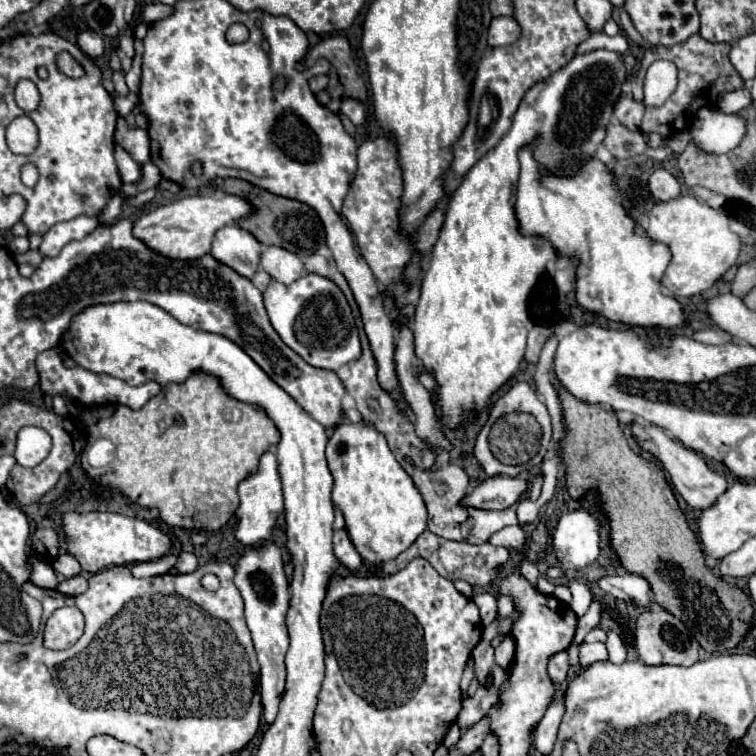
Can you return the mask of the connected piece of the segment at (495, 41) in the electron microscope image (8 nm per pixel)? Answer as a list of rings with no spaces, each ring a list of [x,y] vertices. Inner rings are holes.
[[[501,16],[491,20],[487,42],[489,46],[507,46],[507,44],[513,44],[519,34],[521,34],[521,28],[517,28],[517,22],[509,16]]]

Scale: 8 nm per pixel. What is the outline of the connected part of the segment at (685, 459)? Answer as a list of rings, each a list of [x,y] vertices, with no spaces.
[[[635,420],[635,422],[631,422],[631,434],[641,450],[651,452],[663,464],[663,468],[671,476],[671,484],[675,486],[675,490],[685,498],[685,502],[691,508],[705,510],[705,508],[709,508],[709,504],[713,504],[713,500],[717,500],[717,496],[721,496],[727,490],[727,480],[723,476],[719,476],[717,472],[713,472],[707,466],[707,462],[703,460],[703,456],[699,456],[691,448],[685,448],[681,442],[677,442],[665,430],[657,428],[653,424],[645,424],[645,422],[641,424]]]

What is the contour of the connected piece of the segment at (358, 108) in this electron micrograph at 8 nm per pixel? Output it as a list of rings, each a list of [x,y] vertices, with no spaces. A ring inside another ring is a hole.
[[[345,98],[343,104],[341,104],[341,112],[353,122],[353,124],[363,124],[365,122],[365,108],[359,100],[353,100],[353,98]]]

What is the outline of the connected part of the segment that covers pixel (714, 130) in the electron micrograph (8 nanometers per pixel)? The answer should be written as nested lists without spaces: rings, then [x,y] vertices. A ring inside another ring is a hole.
[[[703,108],[693,122],[691,134],[695,144],[705,152],[725,154],[745,136],[745,120],[737,114],[723,114],[713,108]]]

